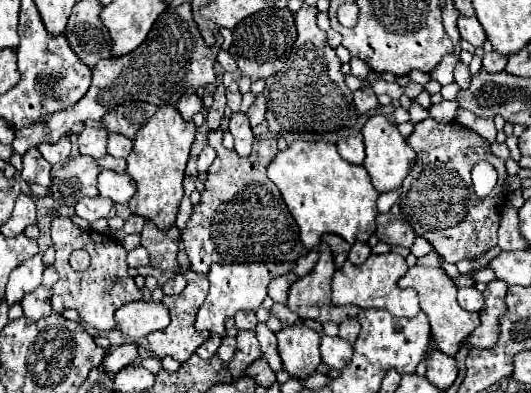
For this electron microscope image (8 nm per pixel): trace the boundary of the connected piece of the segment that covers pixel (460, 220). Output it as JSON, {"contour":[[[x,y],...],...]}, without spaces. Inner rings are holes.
{"contour":[[[427,117],[425,121],[415,125],[415,131],[407,139],[407,143],[417,151],[417,163],[413,165],[413,169],[409,171],[409,175],[405,177],[405,181],[399,189],[401,191],[399,205],[401,205],[403,219],[413,227],[413,231],[417,235],[429,239],[429,243],[435,247],[435,251],[449,263],[457,263],[461,259],[473,261],[479,255],[483,255],[485,251],[489,251],[491,247],[495,247],[497,245],[497,223],[499,223],[497,207],[503,201],[503,183],[507,177],[505,161],[491,153],[491,145],[483,137],[479,137],[477,133],[473,133],[471,129],[463,127],[457,121],[439,123],[431,117]],[[479,161],[491,163],[499,173],[497,187],[485,199],[479,199],[471,185],[471,167]]]}

